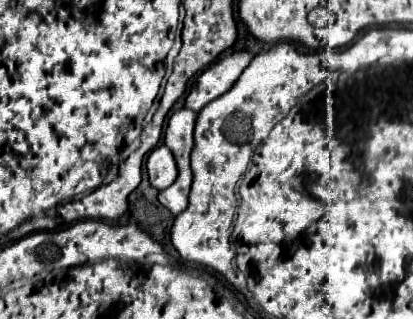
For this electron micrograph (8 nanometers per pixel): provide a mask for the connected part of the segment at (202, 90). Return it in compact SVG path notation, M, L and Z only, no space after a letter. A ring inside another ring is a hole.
M236 51L236 53L216 61L214 65L210 65L194 81L194 85L186 97L186 107L192 111L200 111L204 105L218 99L226 91L230 91L252 59L254 59L252 53Z

